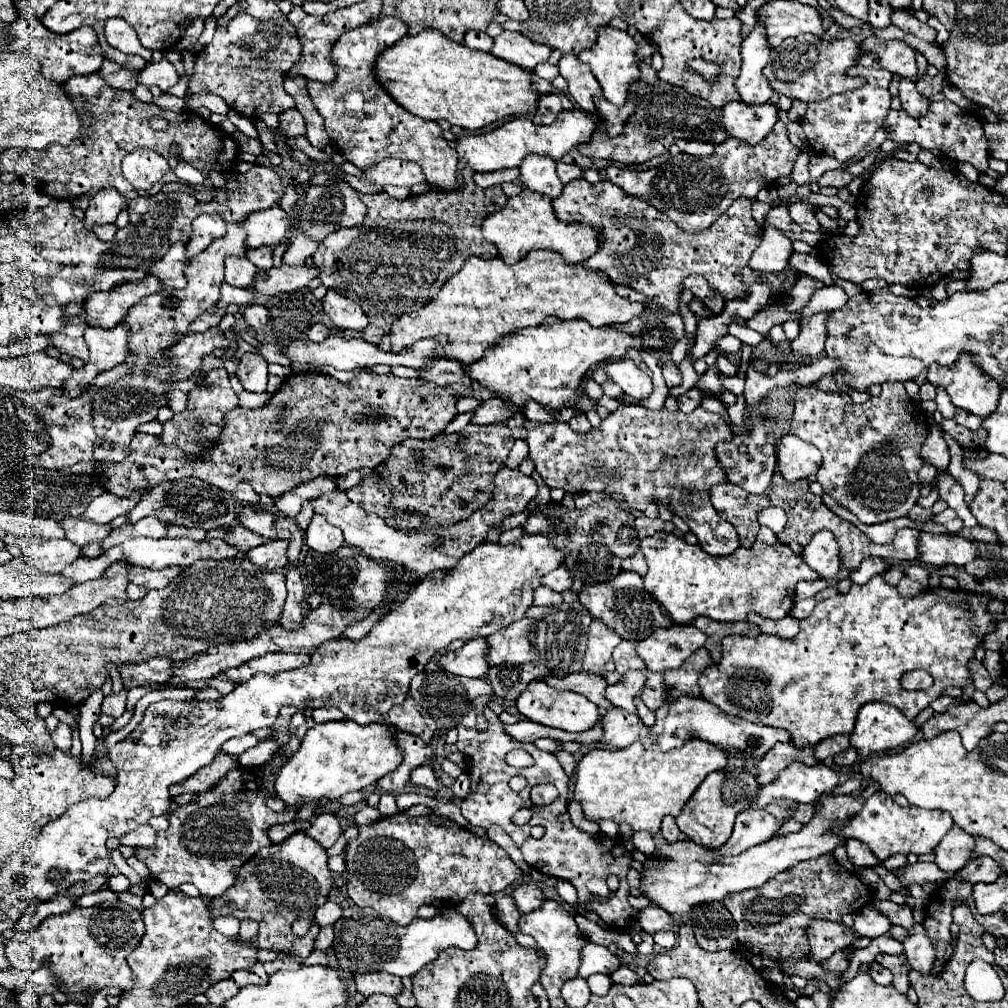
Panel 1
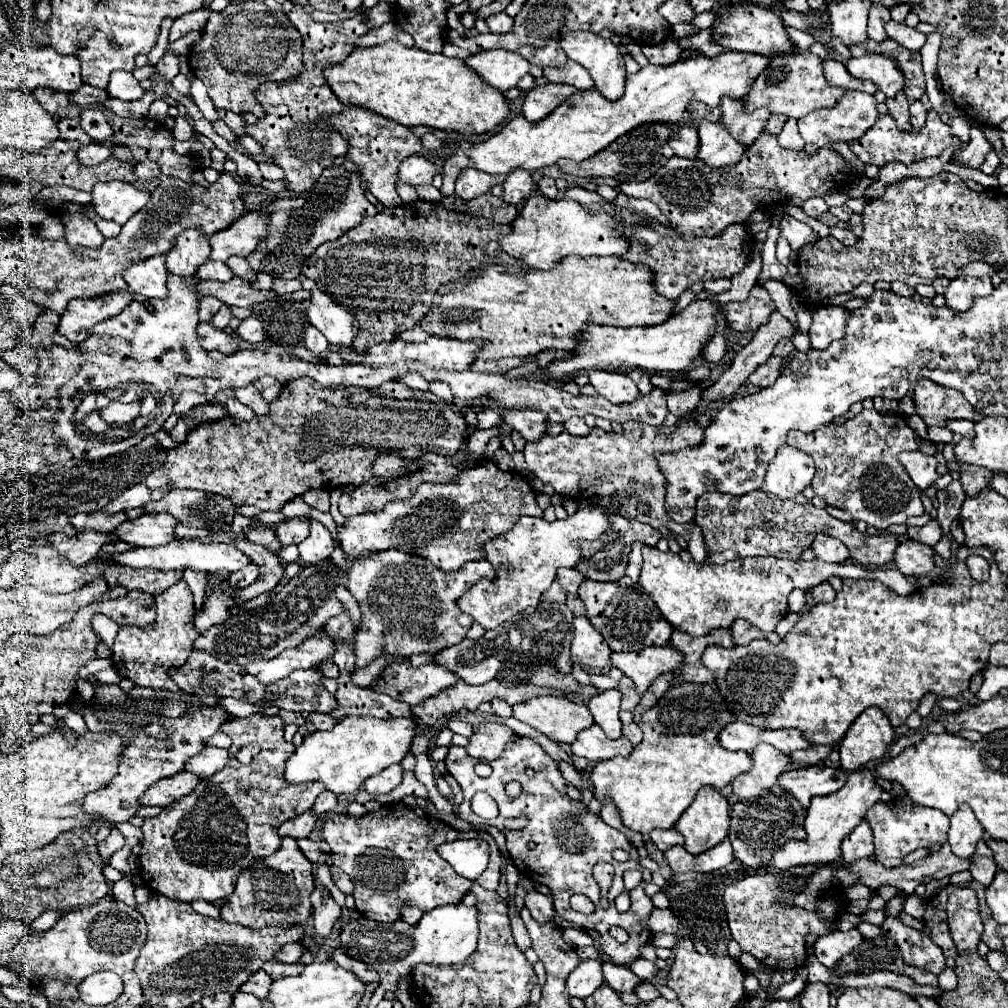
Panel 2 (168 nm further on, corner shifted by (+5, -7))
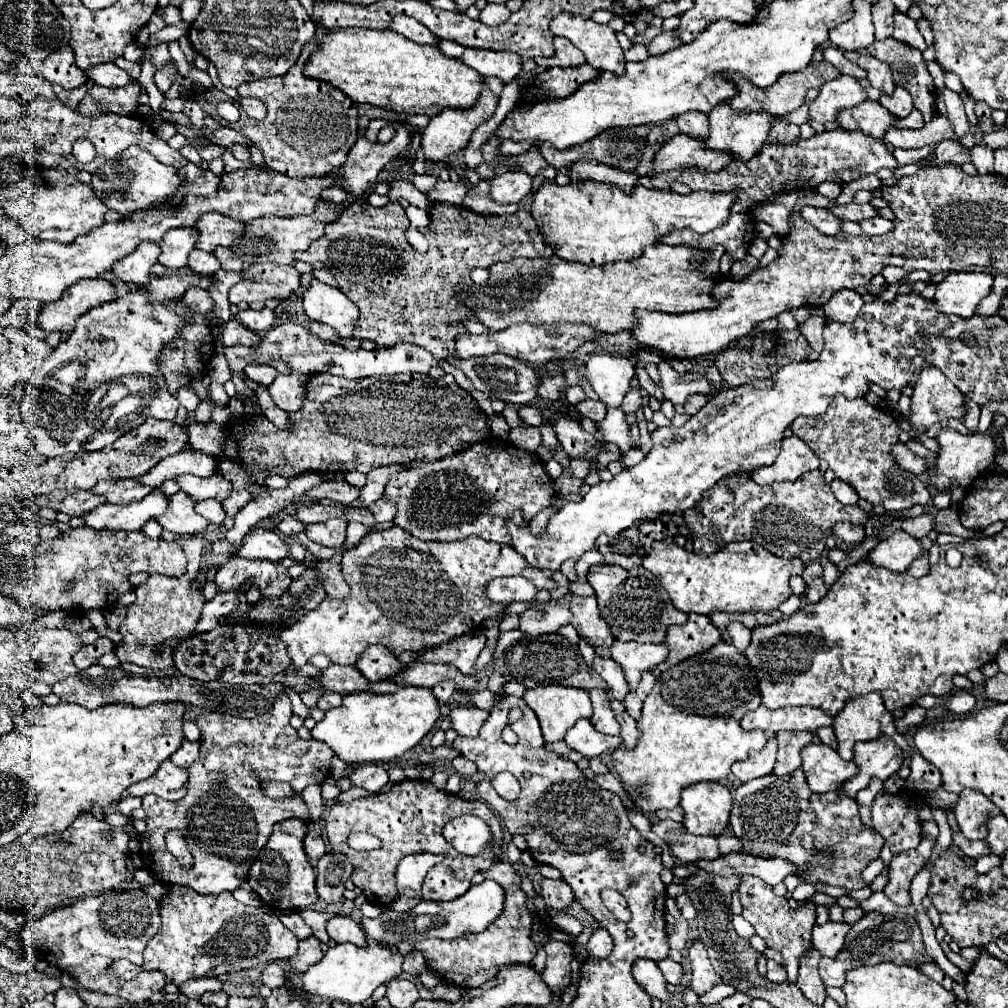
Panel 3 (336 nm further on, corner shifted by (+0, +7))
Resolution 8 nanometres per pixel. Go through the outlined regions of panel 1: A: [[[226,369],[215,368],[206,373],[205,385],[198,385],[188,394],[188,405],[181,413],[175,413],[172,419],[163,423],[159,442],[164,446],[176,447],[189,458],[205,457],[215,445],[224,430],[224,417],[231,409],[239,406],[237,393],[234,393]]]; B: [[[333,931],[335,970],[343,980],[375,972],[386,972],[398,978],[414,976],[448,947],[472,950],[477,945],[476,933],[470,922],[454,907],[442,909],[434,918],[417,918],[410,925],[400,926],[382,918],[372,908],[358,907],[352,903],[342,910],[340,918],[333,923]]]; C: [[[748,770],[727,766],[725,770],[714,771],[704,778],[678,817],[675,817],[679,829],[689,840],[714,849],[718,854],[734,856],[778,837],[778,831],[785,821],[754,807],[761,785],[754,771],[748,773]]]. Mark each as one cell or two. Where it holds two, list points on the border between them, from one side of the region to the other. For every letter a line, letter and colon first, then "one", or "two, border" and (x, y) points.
A: one
B: one
C: two, border (753, 807), (745, 808), (735, 817), (729, 839), (716, 851)

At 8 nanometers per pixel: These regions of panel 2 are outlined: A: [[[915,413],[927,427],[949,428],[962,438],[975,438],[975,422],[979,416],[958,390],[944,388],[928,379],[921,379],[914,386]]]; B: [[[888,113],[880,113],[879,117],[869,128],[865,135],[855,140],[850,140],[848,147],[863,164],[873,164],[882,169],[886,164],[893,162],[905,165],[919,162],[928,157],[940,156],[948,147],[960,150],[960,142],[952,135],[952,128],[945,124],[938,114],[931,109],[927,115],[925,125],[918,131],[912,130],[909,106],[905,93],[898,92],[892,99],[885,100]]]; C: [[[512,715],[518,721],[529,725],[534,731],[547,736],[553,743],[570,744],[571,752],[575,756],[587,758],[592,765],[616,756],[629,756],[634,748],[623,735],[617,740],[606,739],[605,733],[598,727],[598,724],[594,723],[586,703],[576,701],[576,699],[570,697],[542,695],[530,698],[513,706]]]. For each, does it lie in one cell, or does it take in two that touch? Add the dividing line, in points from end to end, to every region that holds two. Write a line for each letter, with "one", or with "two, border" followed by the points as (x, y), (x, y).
A: two, border (974, 422), (967, 419), (951, 419), (945, 425), (946, 427)
B: two, border (888, 113), (900, 129), (911, 129)
C: two, border (594, 723), (583, 729), (573, 740), (572, 744)

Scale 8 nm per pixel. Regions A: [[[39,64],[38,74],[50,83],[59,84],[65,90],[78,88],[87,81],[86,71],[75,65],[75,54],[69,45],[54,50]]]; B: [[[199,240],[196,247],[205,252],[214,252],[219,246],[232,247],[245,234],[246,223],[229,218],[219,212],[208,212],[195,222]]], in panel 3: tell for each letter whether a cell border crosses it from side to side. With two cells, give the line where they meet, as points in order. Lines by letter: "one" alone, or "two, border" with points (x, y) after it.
A: one
B: one

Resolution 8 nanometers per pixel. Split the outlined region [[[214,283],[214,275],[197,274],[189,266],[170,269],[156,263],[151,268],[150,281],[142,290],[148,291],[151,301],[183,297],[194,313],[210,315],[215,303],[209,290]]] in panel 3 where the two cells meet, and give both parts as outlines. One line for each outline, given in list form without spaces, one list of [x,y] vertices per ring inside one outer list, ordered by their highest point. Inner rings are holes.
[[[156,263],[151,268],[150,281],[142,286],[148,291],[151,301],[183,297],[191,287],[210,290],[213,287],[214,275],[197,274],[189,266],[182,269],[170,269],[163,264]]]
[[[191,287],[183,294],[183,301],[192,309],[194,313],[210,315],[214,308],[214,300],[210,297],[209,290],[200,287]]]

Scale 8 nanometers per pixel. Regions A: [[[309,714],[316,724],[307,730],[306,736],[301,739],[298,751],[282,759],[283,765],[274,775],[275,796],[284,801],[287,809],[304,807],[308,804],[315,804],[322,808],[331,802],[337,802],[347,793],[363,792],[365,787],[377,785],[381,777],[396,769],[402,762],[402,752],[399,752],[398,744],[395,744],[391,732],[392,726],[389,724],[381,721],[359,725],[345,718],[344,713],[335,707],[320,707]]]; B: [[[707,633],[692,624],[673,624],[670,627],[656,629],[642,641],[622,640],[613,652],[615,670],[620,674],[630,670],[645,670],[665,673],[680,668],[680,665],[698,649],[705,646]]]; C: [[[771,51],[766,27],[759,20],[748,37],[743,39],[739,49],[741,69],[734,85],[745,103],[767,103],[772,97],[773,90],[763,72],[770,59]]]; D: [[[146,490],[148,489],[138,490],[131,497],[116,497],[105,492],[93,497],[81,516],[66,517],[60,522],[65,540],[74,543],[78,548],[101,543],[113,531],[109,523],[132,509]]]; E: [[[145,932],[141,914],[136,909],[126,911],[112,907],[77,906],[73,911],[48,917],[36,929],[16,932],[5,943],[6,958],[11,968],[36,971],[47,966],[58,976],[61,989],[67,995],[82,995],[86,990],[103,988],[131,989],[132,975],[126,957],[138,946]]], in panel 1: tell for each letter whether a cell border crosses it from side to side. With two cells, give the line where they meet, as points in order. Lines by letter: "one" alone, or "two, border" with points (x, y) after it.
A: two, border (344, 718), (330, 721), (316, 724)
B: two, border (639, 641), (635, 646), (635, 651), (643, 660), (646, 668)
C: one
D: two, border (80, 516), (90, 522), (108, 524)
E: one

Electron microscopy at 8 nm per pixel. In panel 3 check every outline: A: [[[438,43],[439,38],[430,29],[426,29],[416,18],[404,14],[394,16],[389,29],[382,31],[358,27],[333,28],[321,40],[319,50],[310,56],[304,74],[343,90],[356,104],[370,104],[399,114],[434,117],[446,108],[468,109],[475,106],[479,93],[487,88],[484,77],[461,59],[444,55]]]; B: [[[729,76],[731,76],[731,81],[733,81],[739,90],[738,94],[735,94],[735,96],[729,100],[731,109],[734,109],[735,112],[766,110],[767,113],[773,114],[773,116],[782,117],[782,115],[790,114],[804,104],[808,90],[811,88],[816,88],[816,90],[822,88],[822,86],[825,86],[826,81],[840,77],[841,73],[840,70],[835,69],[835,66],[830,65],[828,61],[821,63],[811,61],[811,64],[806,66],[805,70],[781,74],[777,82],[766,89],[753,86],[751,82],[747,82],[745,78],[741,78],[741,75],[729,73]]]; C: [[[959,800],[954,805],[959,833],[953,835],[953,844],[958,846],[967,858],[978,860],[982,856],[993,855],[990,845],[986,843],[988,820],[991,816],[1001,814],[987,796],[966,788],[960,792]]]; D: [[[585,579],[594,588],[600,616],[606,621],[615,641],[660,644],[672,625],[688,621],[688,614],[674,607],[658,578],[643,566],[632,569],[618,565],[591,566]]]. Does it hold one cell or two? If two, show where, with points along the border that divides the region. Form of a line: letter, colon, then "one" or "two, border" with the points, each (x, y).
A: two, border (388, 29), (401, 33), (417, 43), (437, 45)
B: one
C: two, border (959, 833), (971, 840), (984, 839)
D: one

